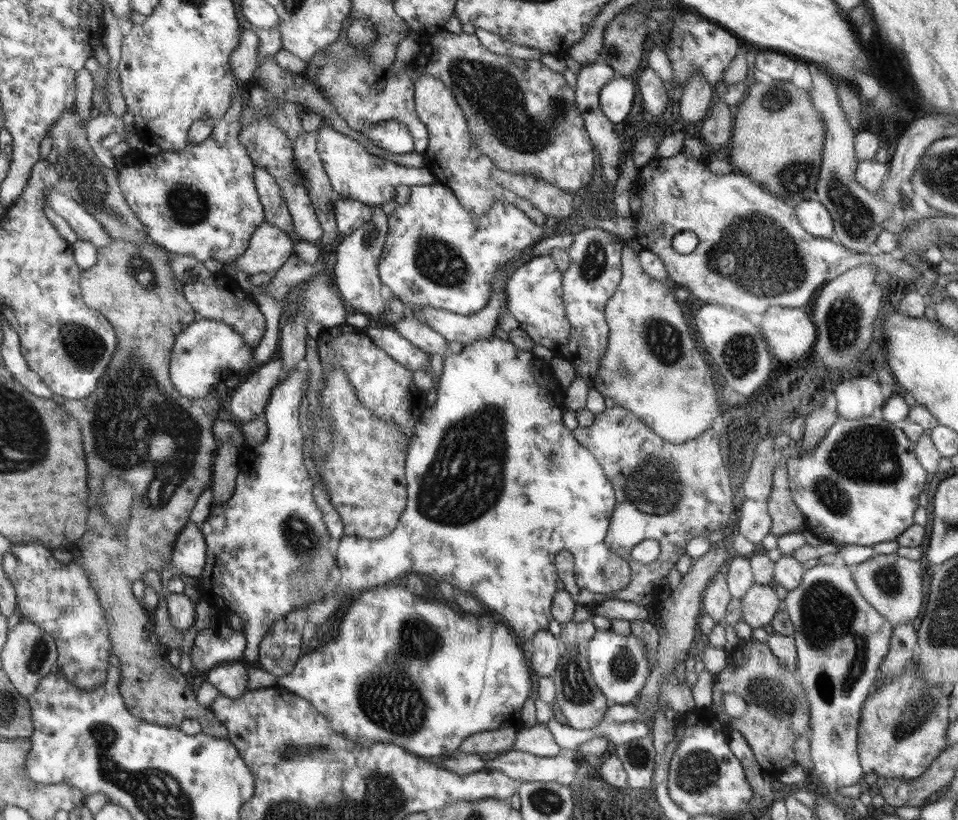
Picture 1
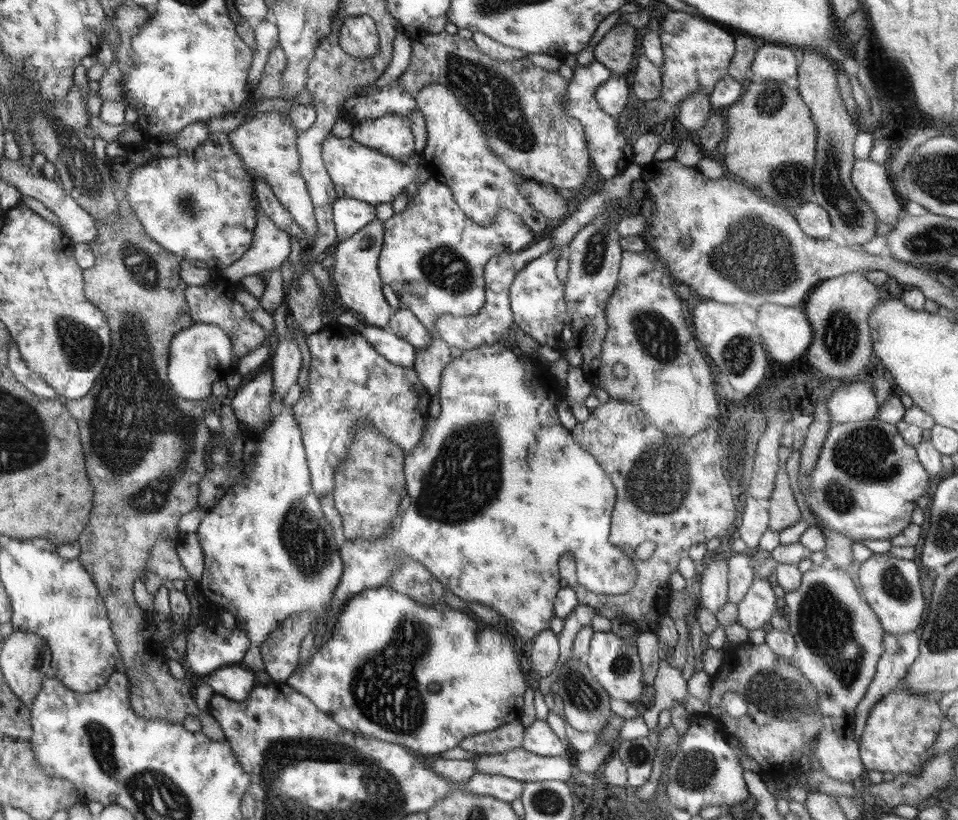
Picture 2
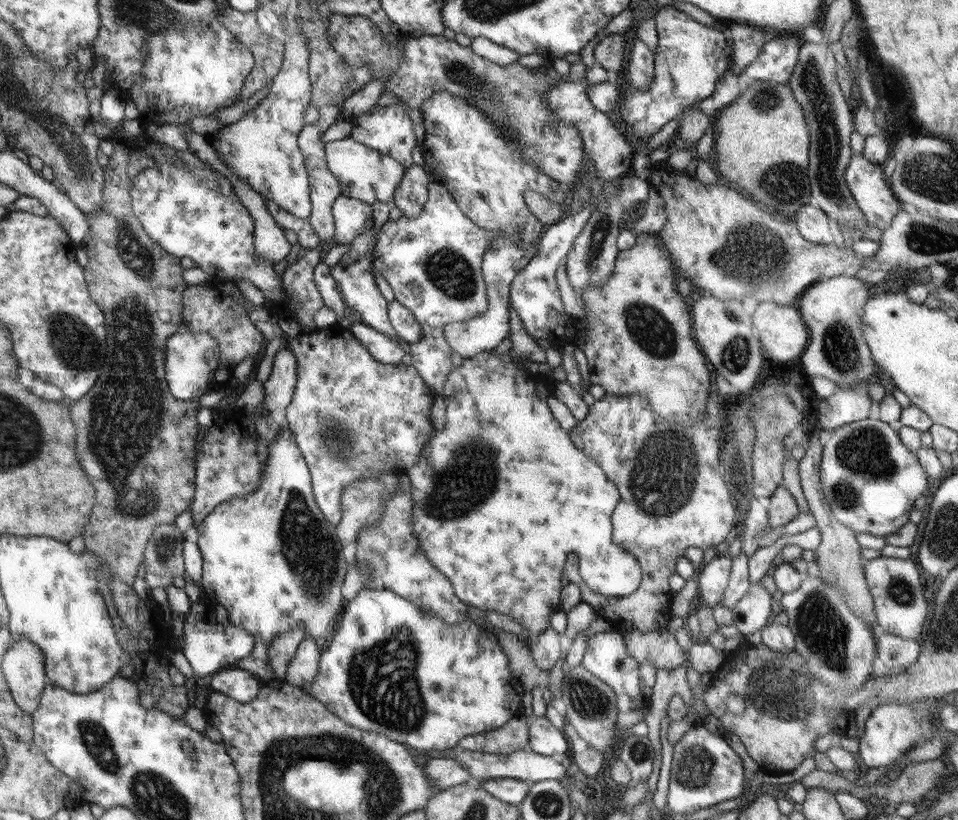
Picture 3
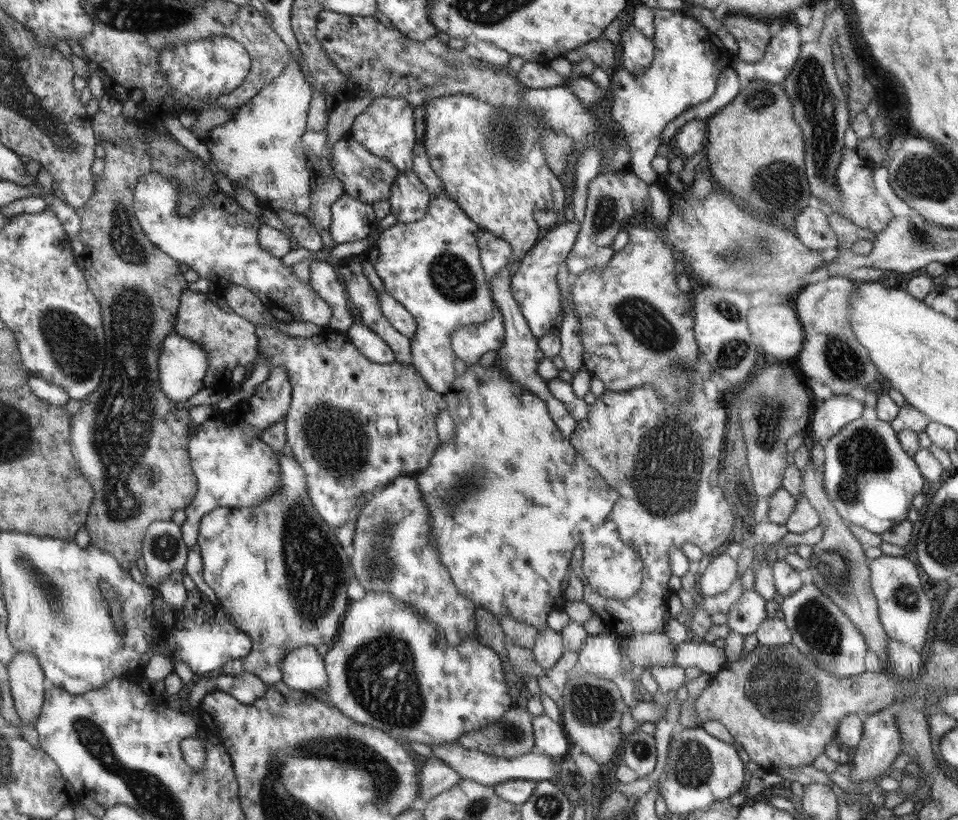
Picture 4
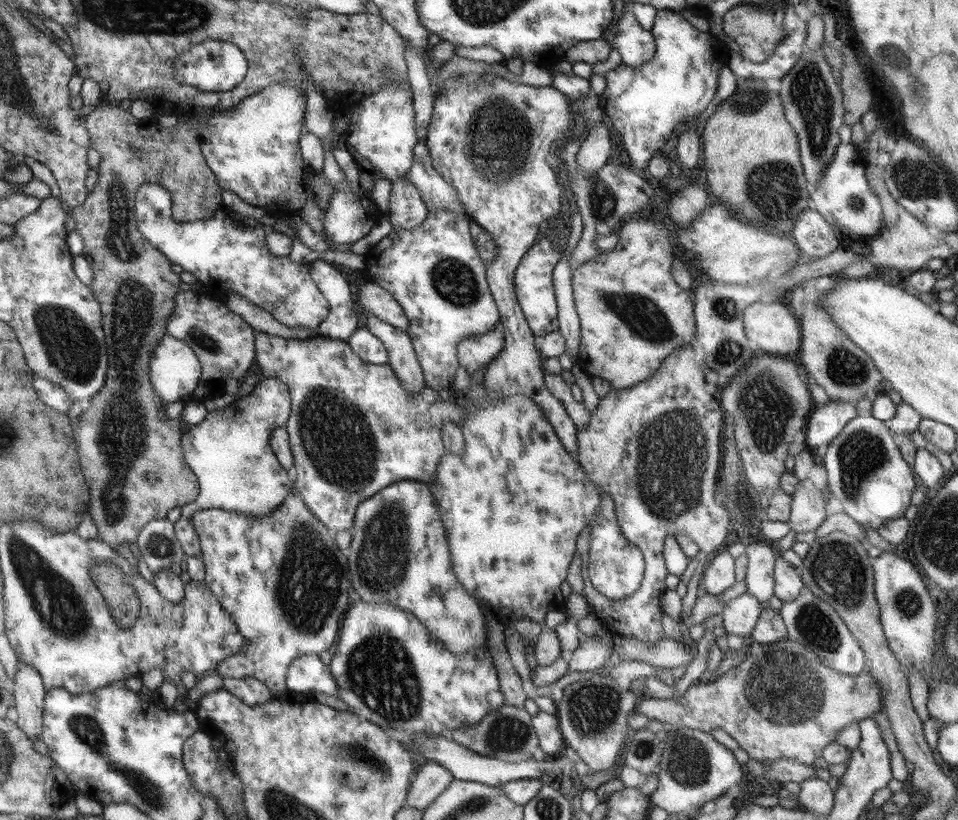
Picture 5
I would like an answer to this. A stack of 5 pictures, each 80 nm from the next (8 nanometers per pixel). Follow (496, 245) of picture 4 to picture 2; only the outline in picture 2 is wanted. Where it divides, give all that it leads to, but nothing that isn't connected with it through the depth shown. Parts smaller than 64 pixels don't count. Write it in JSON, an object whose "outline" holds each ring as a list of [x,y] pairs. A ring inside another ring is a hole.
{"outline":[[[539,237],[536,243],[524,250],[495,254],[485,272],[487,282],[486,304],[479,310],[479,313],[456,317],[451,314],[441,314],[436,319],[437,331],[441,334],[444,342],[450,347],[456,347],[463,352],[480,346],[490,346],[503,342],[509,332],[508,330],[510,330],[510,325],[515,322],[514,311],[511,309],[510,287],[516,273],[524,269],[531,260],[536,260],[541,254],[550,252],[552,248],[554,248],[552,238]]]}

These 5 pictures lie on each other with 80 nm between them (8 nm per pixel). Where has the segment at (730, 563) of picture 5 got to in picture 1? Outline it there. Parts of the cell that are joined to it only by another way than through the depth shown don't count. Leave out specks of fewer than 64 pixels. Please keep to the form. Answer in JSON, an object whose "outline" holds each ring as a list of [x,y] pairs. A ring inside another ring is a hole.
{"outline":[[[724,571],[717,572],[717,575],[710,579],[703,592],[701,603],[704,612],[706,612],[704,614],[708,614],[715,624],[718,624],[724,618],[727,604],[731,599],[726,574]]]}

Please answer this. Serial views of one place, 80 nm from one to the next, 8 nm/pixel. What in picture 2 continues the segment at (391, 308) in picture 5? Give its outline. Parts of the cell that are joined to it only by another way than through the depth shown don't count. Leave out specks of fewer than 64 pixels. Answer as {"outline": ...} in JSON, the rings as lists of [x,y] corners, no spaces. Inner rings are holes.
{"outline":[[[400,306],[391,315],[388,330],[395,332],[399,338],[406,339],[417,350],[428,348],[435,341],[435,336],[420,322],[420,319],[404,306]]]}

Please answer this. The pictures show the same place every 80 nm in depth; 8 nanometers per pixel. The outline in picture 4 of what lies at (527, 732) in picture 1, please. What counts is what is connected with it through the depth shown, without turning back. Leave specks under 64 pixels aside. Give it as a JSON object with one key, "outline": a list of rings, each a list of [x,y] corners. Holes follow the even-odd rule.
{"outline":[[[544,713],[541,716],[536,716],[534,723],[536,748],[540,749],[544,755],[557,760],[562,759],[568,752],[568,748],[572,746],[563,726],[554,722],[552,718],[548,718]]]}

